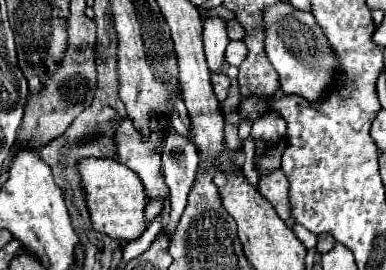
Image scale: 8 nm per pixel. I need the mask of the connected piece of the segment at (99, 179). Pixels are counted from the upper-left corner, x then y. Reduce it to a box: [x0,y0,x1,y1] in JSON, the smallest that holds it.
[79,159,147,241]

